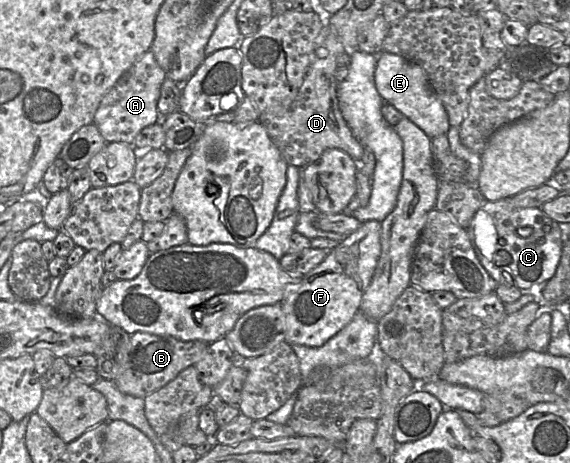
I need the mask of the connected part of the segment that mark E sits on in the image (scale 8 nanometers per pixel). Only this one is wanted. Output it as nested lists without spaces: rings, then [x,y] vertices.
[[[380,52],[377,55],[374,81],[376,90],[382,99],[394,106],[431,139],[446,134],[450,129],[447,111],[431,87],[426,72],[419,65],[399,55]]]

